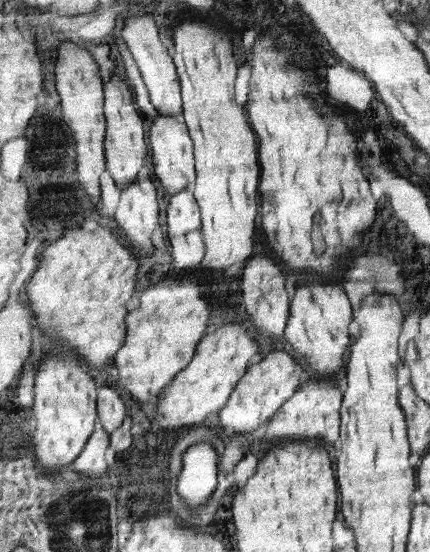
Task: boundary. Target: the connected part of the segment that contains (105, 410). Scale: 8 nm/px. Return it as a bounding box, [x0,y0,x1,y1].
[98,385,128,434]

